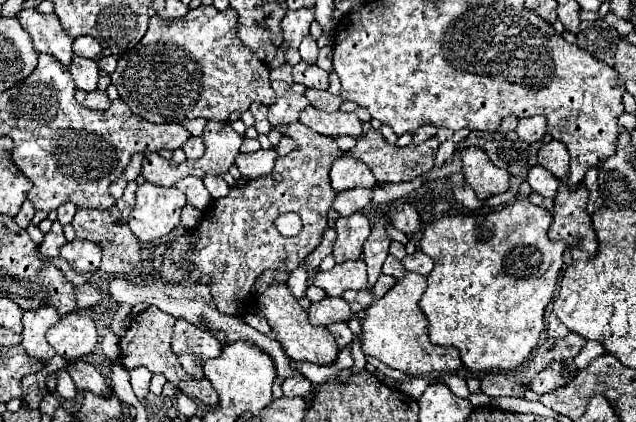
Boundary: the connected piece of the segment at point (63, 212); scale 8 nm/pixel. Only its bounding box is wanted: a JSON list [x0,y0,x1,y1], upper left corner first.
[58,204,76,224]

